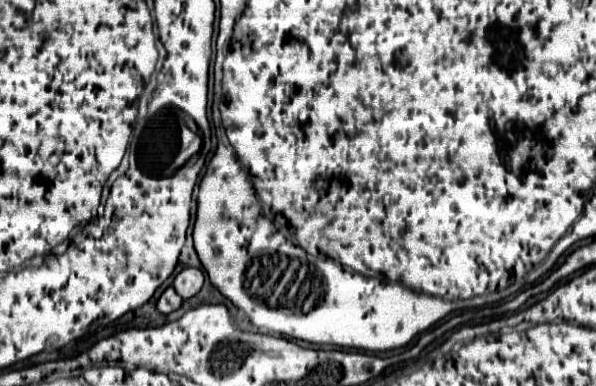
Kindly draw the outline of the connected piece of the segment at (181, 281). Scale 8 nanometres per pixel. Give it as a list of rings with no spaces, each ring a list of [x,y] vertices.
[[[187,267],[185,270],[181,270],[173,280],[173,288],[183,300],[195,296],[201,290],[201,286],[203,286],[203,272],[195,267]]]

